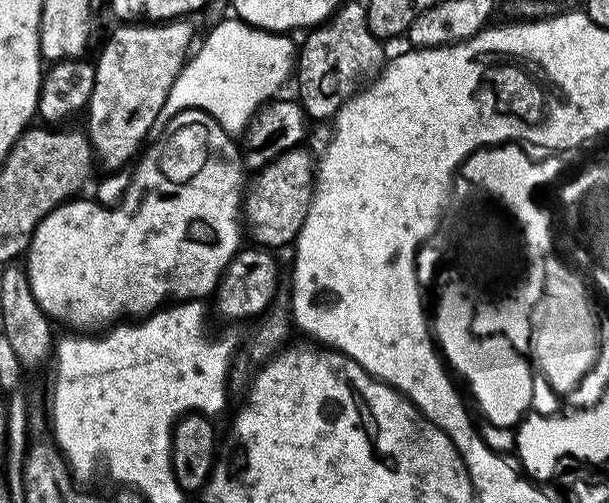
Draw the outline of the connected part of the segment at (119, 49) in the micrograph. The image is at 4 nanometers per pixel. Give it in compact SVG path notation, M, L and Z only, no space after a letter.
M166 20L162 22L140 21L138 24L119 24L112 32L111 39L103 46L99 59L94 59L95 83L93 96L85 111L87 127L85 132L91 139L91 145L97 153L100 163L103 162L111 172L119 172L123 165L144 149L143 141L147 133L155 126L159 114L164 113L163 105L183 70L183 64L189 57L187 45L191 42L191 26L187 20Z

